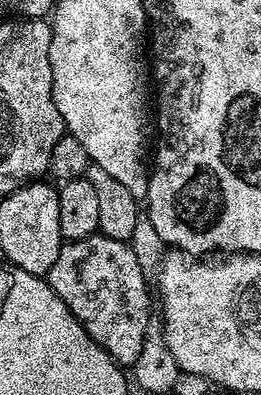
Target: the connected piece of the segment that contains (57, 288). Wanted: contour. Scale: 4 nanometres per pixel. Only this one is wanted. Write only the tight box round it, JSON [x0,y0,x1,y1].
[44,234,152,366]

